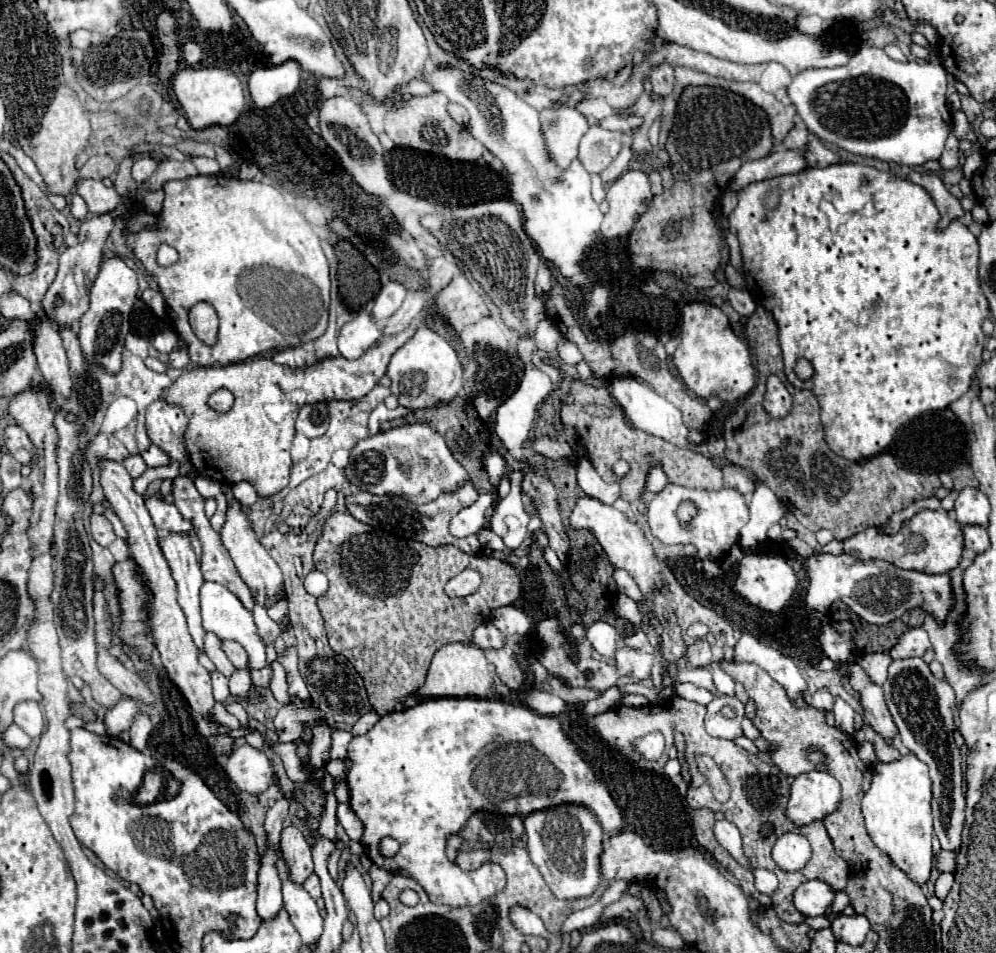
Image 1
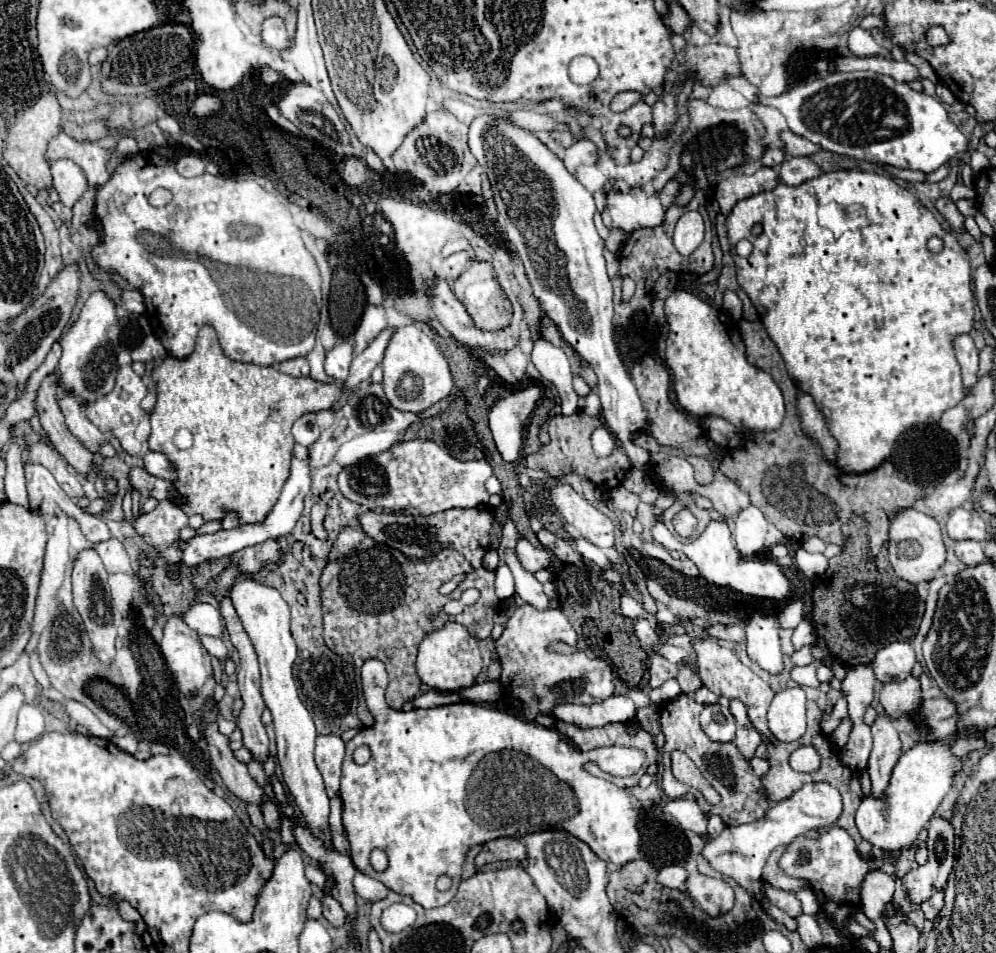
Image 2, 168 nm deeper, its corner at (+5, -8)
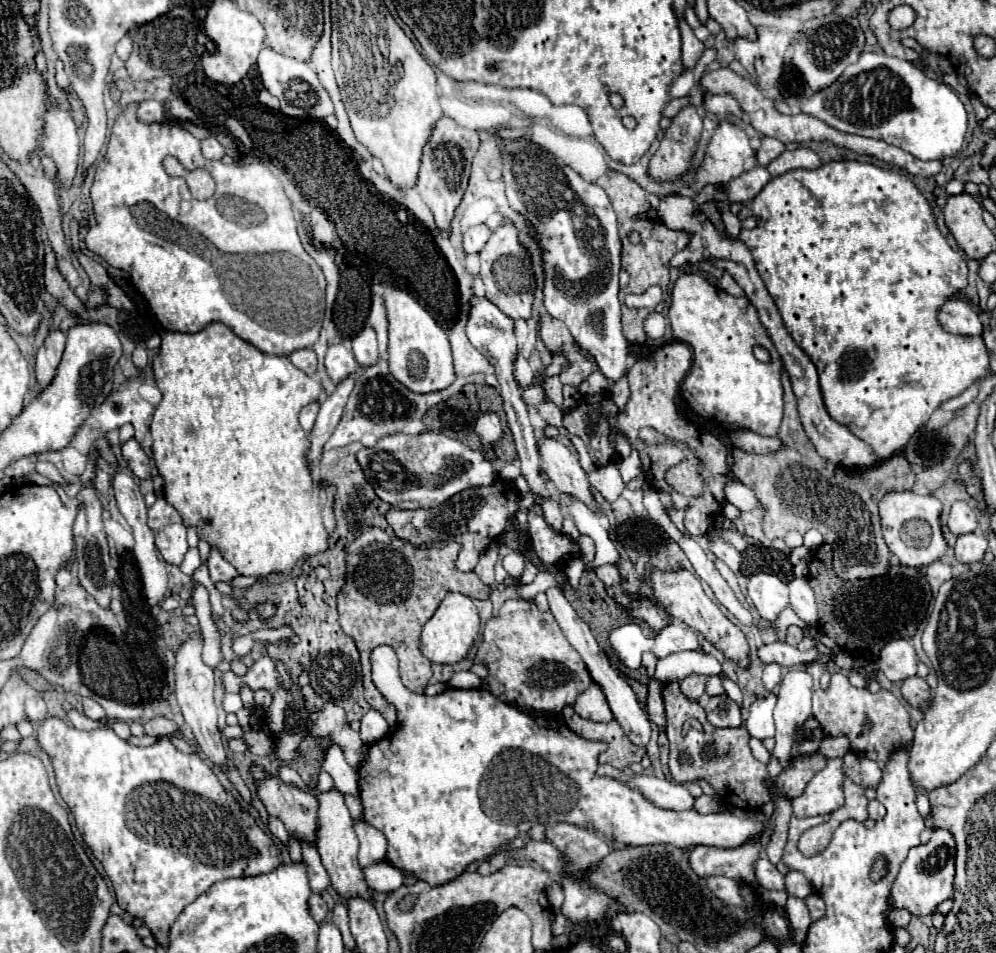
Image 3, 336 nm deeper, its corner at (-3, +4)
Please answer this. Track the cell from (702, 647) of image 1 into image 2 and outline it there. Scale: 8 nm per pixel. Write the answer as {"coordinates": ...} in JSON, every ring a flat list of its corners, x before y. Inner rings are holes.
{"coordinates":[[680,666,680,672,678,672,676,680,678,680,680,688,682,688,682,694,692,694,702,686,700,676,694,670,690,670,688,666]]}

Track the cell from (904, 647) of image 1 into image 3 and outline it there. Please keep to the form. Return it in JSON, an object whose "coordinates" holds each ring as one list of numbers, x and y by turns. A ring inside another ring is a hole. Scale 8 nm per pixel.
{"coordinates":[[898,638,898,640,890,640,882,648,876,664,890,682,902,682,906,678,916,676,918,656,914,652,914,646,908,640]]}

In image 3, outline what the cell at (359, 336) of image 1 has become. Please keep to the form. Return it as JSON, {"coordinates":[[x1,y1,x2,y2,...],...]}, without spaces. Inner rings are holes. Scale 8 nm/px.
{"coordinates":[[332,344,328,348,328,352,326,352,324,364,326,364,326,372,328,372,328,376,332,378,334,384,344,380,358,366,352,350,348,346,344,346,344,344]]}

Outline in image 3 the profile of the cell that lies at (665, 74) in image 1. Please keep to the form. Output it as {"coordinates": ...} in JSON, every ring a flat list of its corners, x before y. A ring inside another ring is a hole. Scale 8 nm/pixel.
{"coordinates":[[692,104,684,106,666,130,660,150,650,160,650,176,656,180,674,180,690,166,690,156,696,148,696,140,702,130,702,118]]}

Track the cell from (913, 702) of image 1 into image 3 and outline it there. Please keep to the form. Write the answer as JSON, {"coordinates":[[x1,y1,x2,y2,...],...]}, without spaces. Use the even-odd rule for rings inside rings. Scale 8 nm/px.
{"coordinates":[[946,828,934,830,930,842,912,848,908,858,902,862,900,872,890,890,892,908,904,908,910,914,922,916,922,914,932,914,940,902,952,898,954,858,956,858,956,840,952,832]]}

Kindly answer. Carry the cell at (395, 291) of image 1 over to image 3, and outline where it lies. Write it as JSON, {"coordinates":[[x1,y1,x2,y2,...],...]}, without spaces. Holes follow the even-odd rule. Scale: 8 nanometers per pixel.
{"coordinates":[[366,326,354,340,352,350,360,366,372,366,378,360,378,344,376,344,376,330]]}

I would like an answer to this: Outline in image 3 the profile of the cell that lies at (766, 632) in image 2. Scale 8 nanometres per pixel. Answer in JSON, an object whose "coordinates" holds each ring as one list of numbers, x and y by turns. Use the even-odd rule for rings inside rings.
{"coordinates":[[754,574,748,582,748,596,758,614,764,620,774,622,788,606,788,584,774,574]]}

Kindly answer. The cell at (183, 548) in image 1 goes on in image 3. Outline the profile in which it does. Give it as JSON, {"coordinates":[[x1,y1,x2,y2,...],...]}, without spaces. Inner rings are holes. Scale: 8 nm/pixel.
{"coordinates":[[190,634,178,648,176,652,176,660,174,660,174,680,176,680,176,700,182,708,182,716,186,720,186,724,192,728,196,742,200,744,202,752,218,766,224,764,226,760,226,752,224,746,220,742,220,730,218,730,218,710,214,704,214,670,210,666,204,664,202,660,202,636,200,634]]}

